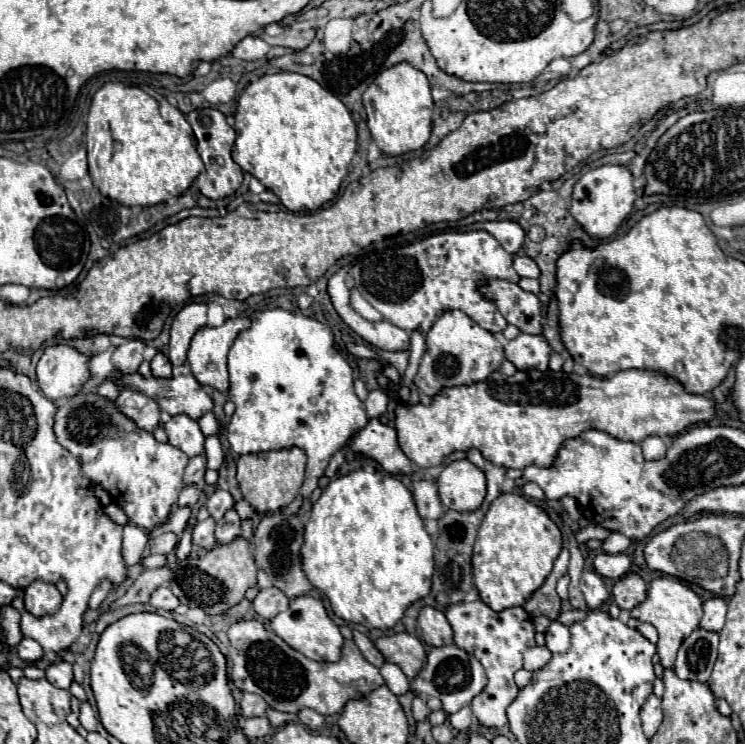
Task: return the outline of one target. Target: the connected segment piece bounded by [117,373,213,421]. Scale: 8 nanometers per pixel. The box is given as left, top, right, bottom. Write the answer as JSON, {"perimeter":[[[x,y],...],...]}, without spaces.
{"perimeter":[[[139,373],[121,375],[117,379],[121,385],[135,385],[149,397],[155,397],[159,407],[169,415],[185,413],[191,419],[201,419],[205,413],[213,411],[213,399],[209,393],[197,383],[193,375],[181,375],[171,379],[155,379],[155,377],[141,377]]]}

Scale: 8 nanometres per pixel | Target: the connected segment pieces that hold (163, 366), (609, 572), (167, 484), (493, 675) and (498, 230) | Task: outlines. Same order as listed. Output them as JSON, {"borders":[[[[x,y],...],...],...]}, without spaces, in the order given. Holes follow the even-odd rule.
{"borders":[[[[157,353],[151,361],[151,371],[155,377],[171,377],[171,363],[163,353]]],[[[599,553],[593,561],[593,567],[601,577],[619,579],[631,571],[631,559],[625,553],[619,553],[619,555]]],[[[79,391],[73,397],[57,401],[53,431],[55,431],[57,443],[61,443],[81,463],[85,477],[89,477],[93,483],[99,483],[111,495],[111,499],[121,505],[121,509],[127,513],[131,523],[135,523],[137,527],[147,529],[147,531],[159,527],[159,523],[161,525],[165,523],[165,519],[171,513],[171,505],[177,503],[177,497],[185,487],[183,471],[187,467],[189,457],[183,455],[183,451],[171,447],[169,443],[155,441],[155,437],[151,433],[135,427],[135,423],[119,411],[119,407],[115,405],[113,399],[101,397],[91,391]],[[109,429],[113,429],[111,433],[117,431],[119,437],[109,437]]],[[[475,601],[475,603],[455,603],[455,607],[447,607],[445,617],[453,627],[455,645],[473,655],[483,665],[487,675],[485,689],[471,701],[473,715],[485,727],[507,725],[505,709],[517,697],[513,675],[517,669],[523,667],[525,649],[535,645],[535,629],[531,615],[527,615],[523,607],[511,607],[495,613],[483,601]]],[[[483,221],[483,223],[469,225],[469,229],[489,231],[507,253],[517,253],[525,241],[525,231],[515,221]]]]}

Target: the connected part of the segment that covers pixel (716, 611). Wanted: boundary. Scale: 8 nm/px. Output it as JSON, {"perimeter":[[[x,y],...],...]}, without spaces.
{"perimeter":[[[713,597],[703,603],[703,619],[701,627],[705,631],[721,631],[725,625],[725,613],[727,613],[727,603],[723,597]]]}

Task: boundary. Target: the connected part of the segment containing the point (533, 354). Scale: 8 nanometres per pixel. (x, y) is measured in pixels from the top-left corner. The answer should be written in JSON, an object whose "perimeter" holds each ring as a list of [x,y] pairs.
{"perimeter":[[[521,333],[513,341],[505,345],[505,357],[511,361],[519,371],[547,371],[549,369],[549,355],[551,347],[543,335],[529,335]]]}

